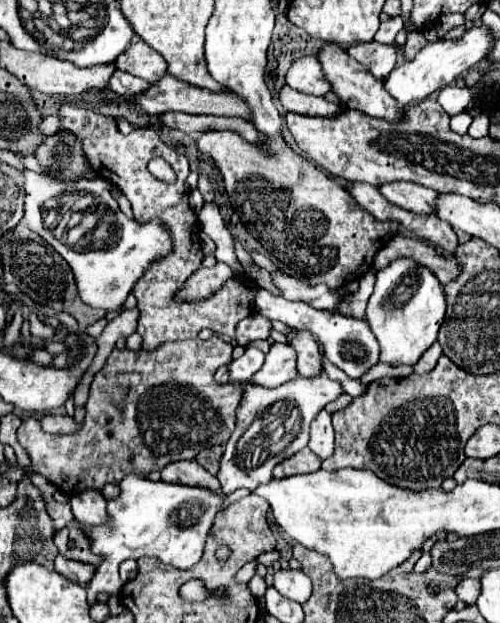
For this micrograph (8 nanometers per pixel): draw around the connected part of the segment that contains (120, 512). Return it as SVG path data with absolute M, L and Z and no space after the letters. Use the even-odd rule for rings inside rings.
M127 475L119 483L119 495L107 501L109 521L103 525L79 523L79 529L91 541L91 551L103 557L103 563L97 567L95 577L87 585L87 601L93 605L97 593L119 593L119 563L125 559L139 559L143 555L157 557L167 565L189 569L193 567L205 547L205 537L213 525L213 519L223 505L223 497L215 495L203 487L173 485L165 481L151 481L143 475Z

